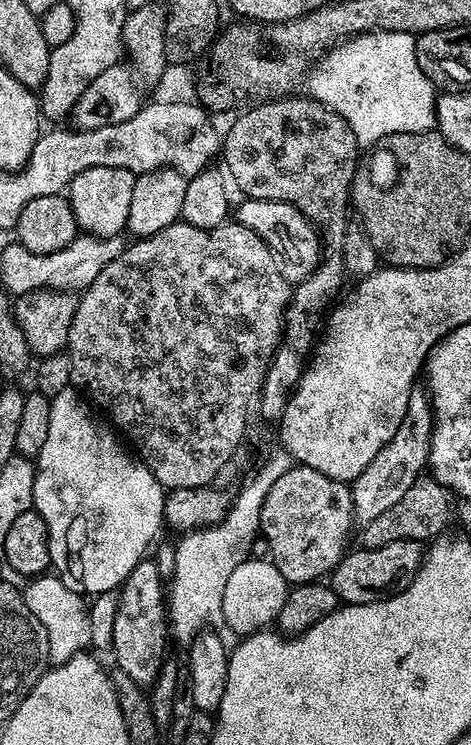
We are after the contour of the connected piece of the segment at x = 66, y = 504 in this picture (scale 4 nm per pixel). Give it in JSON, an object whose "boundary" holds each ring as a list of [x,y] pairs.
{"boundary":[[[75,387],[62,390],[62,394],[51,397],[51,402],[50,434],[46,434],[46,443],[35,457],[33,478],[33,505],[48,527],[51,567],[62,583],[85,597],[91,598],[99,592],[115,593],[134,566],[145,559],[147,552],[144,551],[151,546],[160,527],[165,527],[166,489],[129,451],[113,425],[95,416],[93,405]]]}

